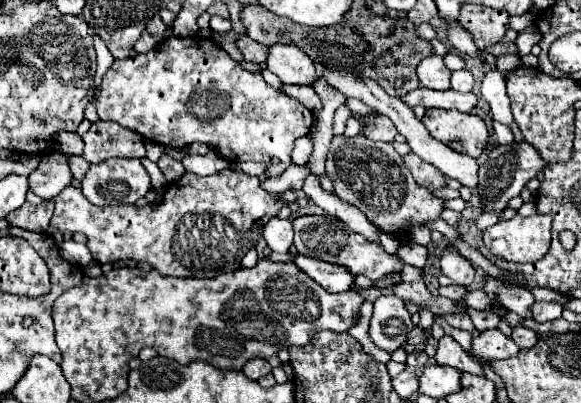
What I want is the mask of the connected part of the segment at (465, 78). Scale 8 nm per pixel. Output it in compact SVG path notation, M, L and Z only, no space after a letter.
M456 70L452 72L452 88L460 90L460 92L470 92L474 86L474 78L470 74L470 70Z

